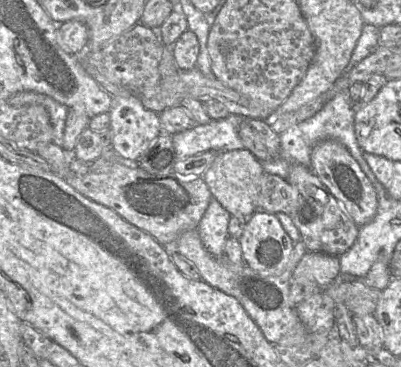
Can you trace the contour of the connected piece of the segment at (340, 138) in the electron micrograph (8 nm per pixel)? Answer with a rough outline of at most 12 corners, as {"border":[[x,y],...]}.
{"border":[[347,89],[312,117],[278,134],[279,155],[264,172],[286,179],[292,164],[311,167],[313,147],[341,143],[359,166],[357,105]]}

